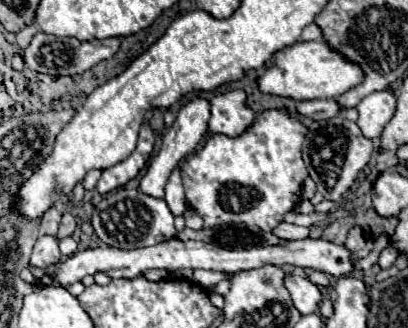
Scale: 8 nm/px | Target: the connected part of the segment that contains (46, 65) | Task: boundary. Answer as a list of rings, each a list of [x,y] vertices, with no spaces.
[[[38,30],[34,40],[24,52],[24,60],[30,70],[42,72],[42,74],[54,74],[54,76],[68,76],[68,74],[84,74],[94,64],[112,58],[120,48],[120,38],[104,38],[104,40],[92,40],[92,42],[80,42],[76,38],[58,38],[52,34],[46,34]]]

